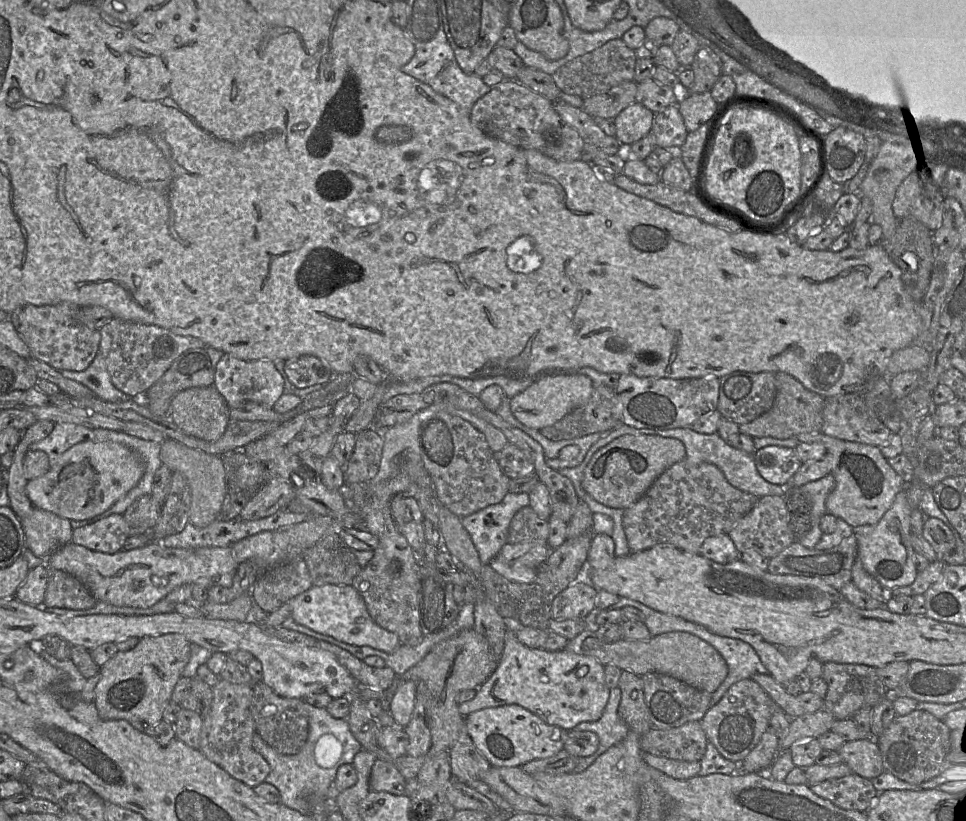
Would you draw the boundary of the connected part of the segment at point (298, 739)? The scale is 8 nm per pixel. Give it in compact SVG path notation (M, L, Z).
M256 681L252 685L252 690L251 714L255 722L256 733L278 753L284 755L298 754L303 749L309 733L309 719L305 709L305 700L279 696L263 681Z

